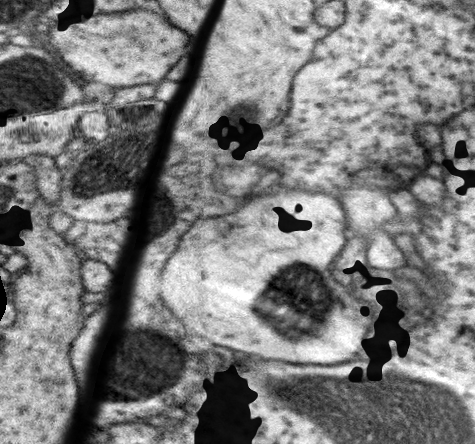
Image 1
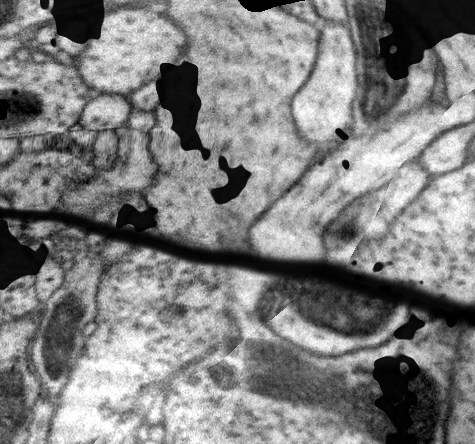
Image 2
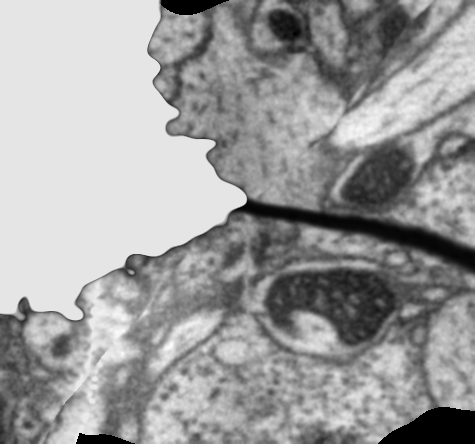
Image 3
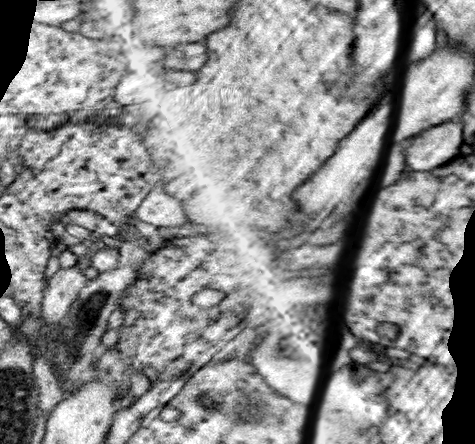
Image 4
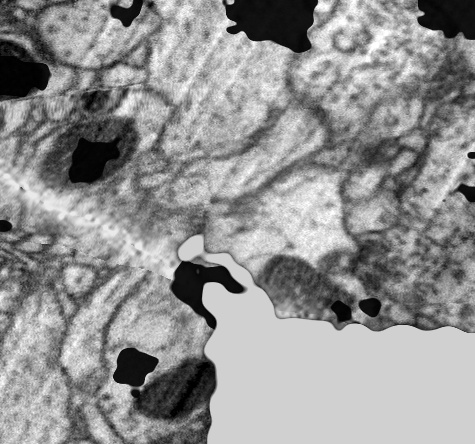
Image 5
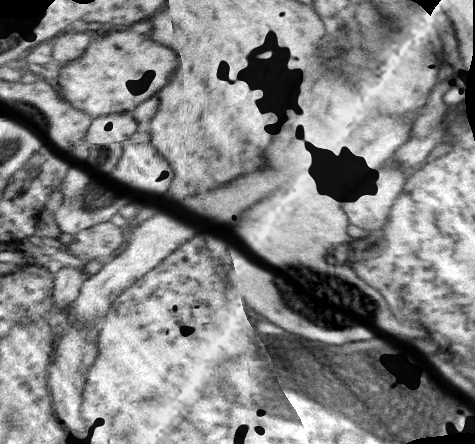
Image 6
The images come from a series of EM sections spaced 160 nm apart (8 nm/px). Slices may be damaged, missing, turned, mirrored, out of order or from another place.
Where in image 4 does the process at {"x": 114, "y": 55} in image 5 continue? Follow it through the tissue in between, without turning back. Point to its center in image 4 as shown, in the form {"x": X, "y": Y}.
{"x": 178, "y": 7}

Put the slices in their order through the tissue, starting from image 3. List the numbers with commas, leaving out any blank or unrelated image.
3, 4, 2, 6, 5, 1

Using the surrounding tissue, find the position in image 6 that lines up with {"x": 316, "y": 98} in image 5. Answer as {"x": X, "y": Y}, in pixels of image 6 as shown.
{"x": 314, "y": 117}

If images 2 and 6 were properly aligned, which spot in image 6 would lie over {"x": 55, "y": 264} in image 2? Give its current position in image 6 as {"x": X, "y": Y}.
{"x": 74, "y": 276}

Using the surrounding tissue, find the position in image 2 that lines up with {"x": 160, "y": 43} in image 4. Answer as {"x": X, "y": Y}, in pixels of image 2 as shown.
{"x": 125, "y": 81}

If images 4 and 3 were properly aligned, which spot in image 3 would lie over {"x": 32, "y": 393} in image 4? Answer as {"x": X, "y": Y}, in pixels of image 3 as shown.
{"x": 21, "y": 404}

